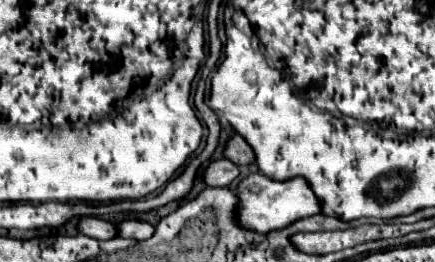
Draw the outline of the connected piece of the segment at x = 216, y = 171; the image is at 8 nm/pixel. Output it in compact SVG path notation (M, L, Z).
M227 158L209 162L209 166L203 170L203 182L211 188L225 188L239 176L239 168L229 162Z

